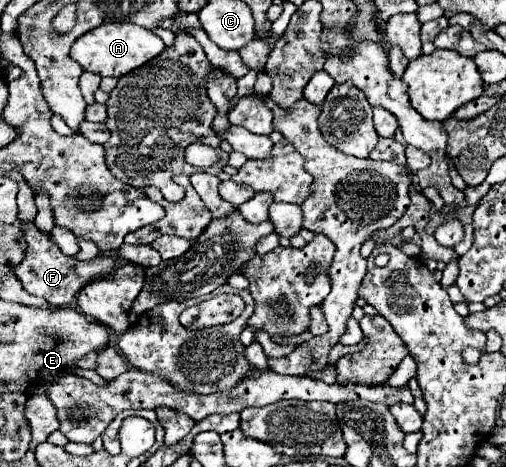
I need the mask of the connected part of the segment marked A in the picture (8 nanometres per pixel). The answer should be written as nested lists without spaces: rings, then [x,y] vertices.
[[[104,23],[72,43],[70,57],[82,65],[84,71],[98,73],[100,77],[122,77],[128,71],[148,63],[164,49],[164,43],[152,31],[132,23]]]

